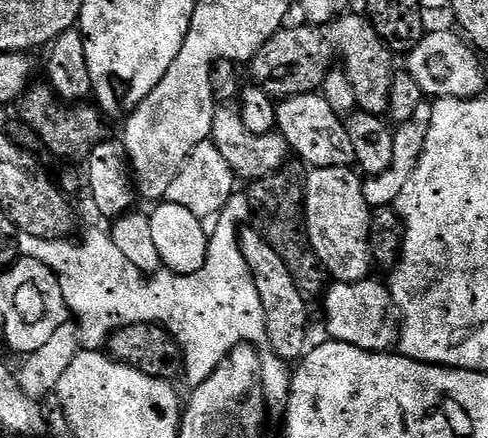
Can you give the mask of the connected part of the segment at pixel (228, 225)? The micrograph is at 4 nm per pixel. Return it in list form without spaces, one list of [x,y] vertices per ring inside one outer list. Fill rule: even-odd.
[[[233,192],[230,200],[220,210],[222,217],[214,237],[208,240],[208,255],[202,268],[196,274],[174,274],[157,272],[151,277],[142,273],[122,251],[114,248],[111,233],[92,230],[81,242],[72,242],[68,238],[39,238],[26,233],[19,235],[20,254],[25,258],[33,258],[46,268],[55,272],[60,280],[64,293],[64,302],[69,311],[76,314],[80,332],[80,345],[85,351],[100,352],[107,347],[108,340],[115,330],[122,329],[135,322],[154,322],[172,333],[172,337],[184,351],[183,377],[188,378],[189,387],[201,386],[204,381],[226,360],[226,356],[241,344],[260,344],[265,341],[264,313],[262,300],[258,296],[256,279],[252,277],[250,268],[242,256],[240,247],[241,227],[249,221],[248,195],[244,192]]]

